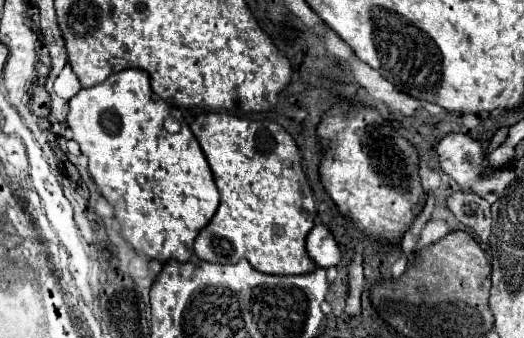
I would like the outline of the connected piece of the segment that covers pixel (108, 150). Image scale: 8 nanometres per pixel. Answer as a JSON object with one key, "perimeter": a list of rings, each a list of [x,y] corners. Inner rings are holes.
{"perimeter":[[[125,69],[109,75],[95,87],[81,89],[69,101],[67,125],[73,131],[73,139],[79,143],[81,153],[89,159],[89,173],[101,195],[115,209],[115,219],[121,225],[123,239],[131,243],[137,253],[159,259],[161,263],[169,259],[185,263],[193,255],[195,237],[219,207],[219,191],[213,183],[211,167],[191,129],[185,127],[185,123],[179,133],[169,133],[163,127],[163,121],[171,117],[171,113],[173,109],[153,93],[147,71]]]}

